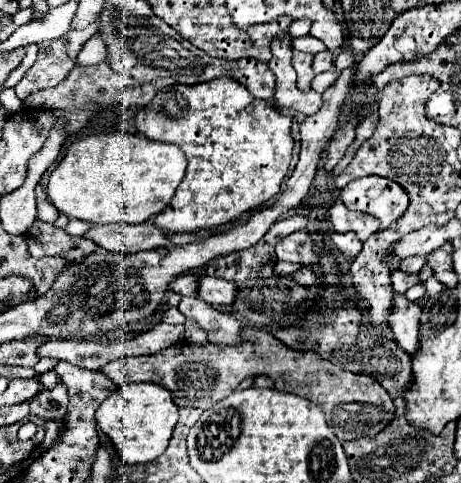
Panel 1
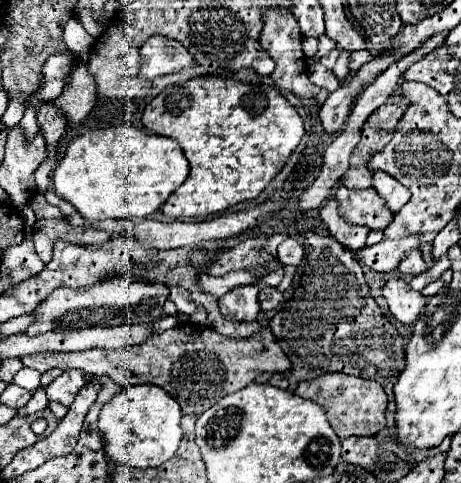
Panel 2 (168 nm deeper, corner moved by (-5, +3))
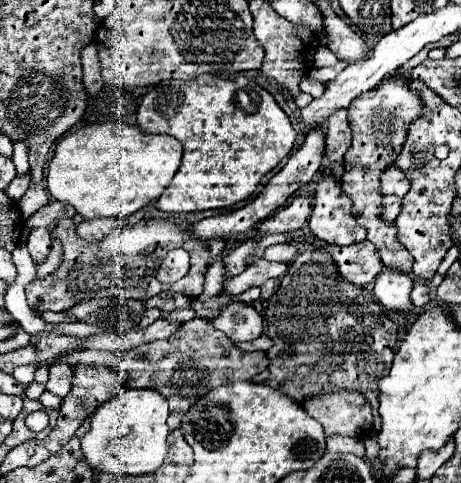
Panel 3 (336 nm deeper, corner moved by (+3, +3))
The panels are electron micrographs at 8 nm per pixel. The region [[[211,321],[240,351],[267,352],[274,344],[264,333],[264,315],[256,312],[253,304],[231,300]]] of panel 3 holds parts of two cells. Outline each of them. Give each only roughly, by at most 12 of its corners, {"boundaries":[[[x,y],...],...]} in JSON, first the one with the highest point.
{"boundaries":[[[231,300],[211,319],[233,342],[264,333],[253,304]],[[265,333],[252,341],[233,342],[240,351],[267,352],[272,339]]]}

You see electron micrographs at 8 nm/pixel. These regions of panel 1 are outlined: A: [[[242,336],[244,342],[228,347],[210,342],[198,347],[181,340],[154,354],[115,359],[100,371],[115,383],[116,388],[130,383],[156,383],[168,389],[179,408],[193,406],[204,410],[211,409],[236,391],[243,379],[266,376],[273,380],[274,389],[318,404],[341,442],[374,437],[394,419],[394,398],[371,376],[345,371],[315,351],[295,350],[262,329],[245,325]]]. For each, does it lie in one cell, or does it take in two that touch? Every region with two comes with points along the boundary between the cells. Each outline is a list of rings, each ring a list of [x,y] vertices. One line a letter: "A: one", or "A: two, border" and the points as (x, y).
A: one

